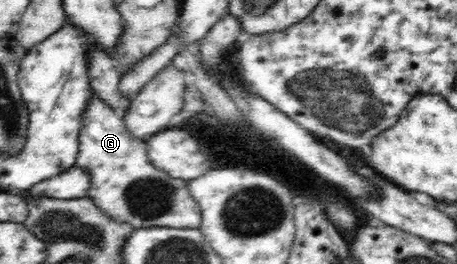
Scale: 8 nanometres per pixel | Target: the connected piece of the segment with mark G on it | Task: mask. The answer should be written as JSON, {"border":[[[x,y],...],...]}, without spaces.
{"border":[[[96,95],[90,98],[82,116],[78,139],[76,165],[90,174],[88,197],[109,218],[135,229],[200,228],[201,209],[191,197],[186,181],[172,178],[153,166],[147,156],[147,145],[128,131],[119,112]]]}

